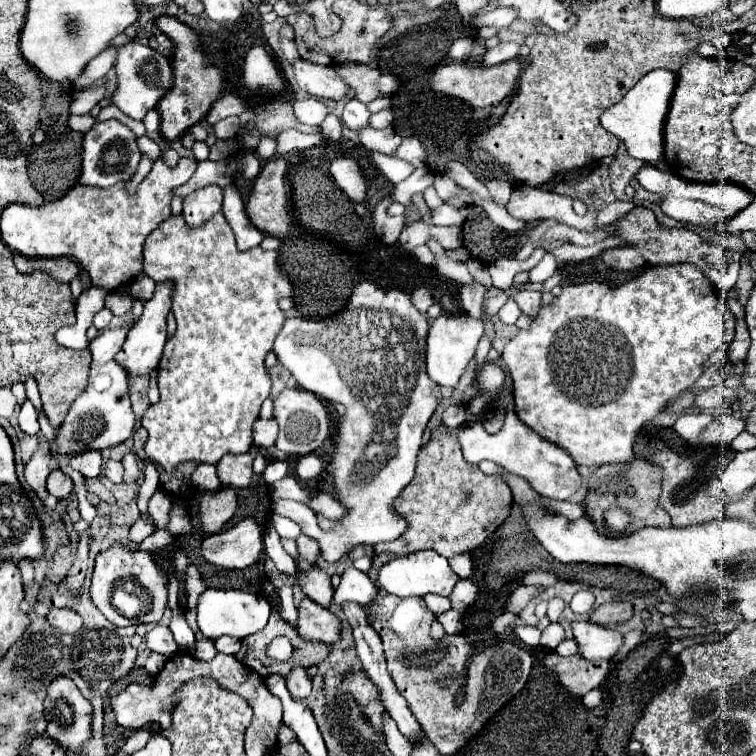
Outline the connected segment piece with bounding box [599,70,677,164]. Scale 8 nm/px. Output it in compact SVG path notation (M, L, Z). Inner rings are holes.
M653 70L645 74L625 96L621 102L609 106L605 112L601 112L599 122L601 126L615 134L623 144L627 146L627 152L633 158L639 158L647 164L657 164L663 160L663 122L669 110L671 92L675 88L677 74L671 70Z

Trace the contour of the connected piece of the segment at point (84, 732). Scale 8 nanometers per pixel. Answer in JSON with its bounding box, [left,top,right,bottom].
[45,676,93,752]

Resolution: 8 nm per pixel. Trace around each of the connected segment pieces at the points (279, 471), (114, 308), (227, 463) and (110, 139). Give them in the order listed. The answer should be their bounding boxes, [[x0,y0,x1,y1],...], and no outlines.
[[263,460,287,486],[105,294,133,316],[217,454,253,488],[81,120,141,188]]

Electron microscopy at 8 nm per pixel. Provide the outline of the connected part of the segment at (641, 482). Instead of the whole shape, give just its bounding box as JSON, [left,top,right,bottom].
[585,458,671,536]

